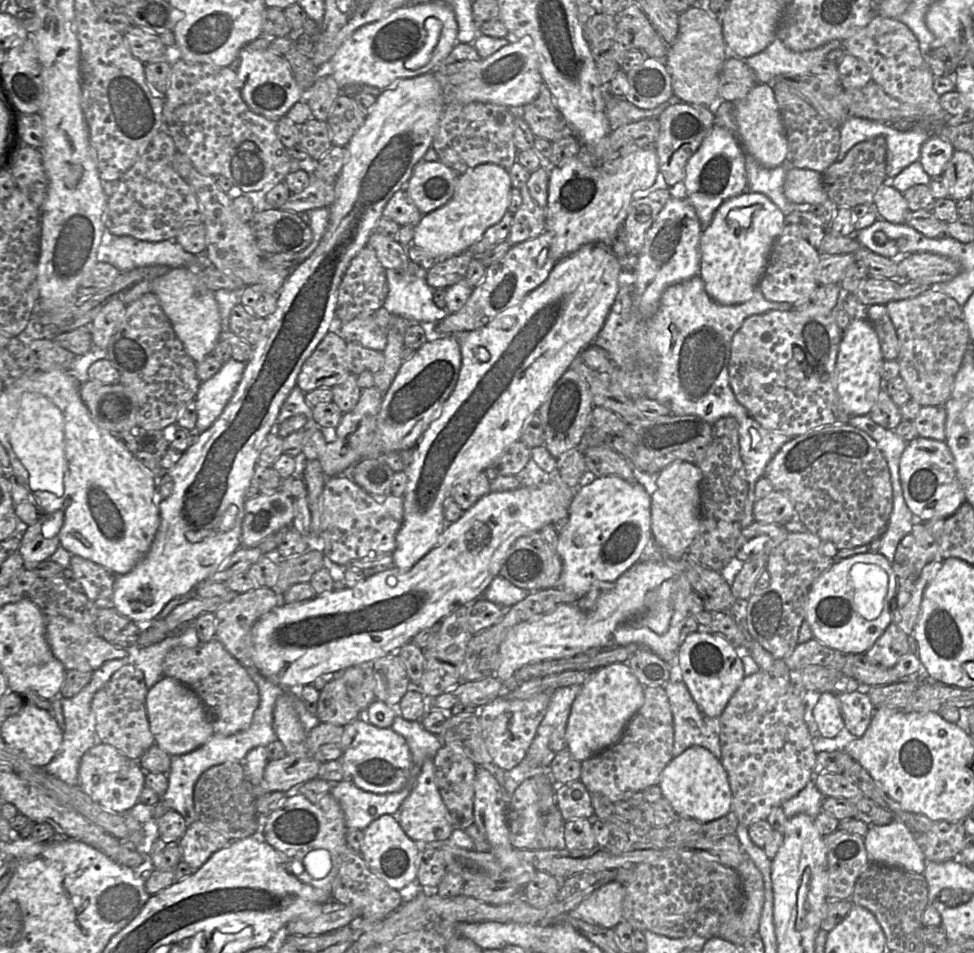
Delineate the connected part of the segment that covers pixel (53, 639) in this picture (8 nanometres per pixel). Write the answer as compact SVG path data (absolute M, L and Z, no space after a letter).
M45 616L46 638L53 655L63 664L65 670L94 672L104 662L128 656L125 648L116 648L82 626L75 624L63 616Z

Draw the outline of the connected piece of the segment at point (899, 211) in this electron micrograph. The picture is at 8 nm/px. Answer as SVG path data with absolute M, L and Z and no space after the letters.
M887 177L874 195L873 204L880 219L894 224L905 223L906 215L910 211L903 194L890 185Z

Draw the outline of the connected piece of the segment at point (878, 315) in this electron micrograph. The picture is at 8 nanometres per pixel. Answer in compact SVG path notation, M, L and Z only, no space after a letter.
M875 304L865 308L865 317L874 328L885 360L896 360L899 351L899 339L889 317L886 305Z

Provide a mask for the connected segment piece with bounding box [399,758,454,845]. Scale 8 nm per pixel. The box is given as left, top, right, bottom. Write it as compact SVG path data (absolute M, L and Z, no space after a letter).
M430 758L423 762L410 794L399 807L399 824L405 834L419 845L446 840L454 830L448 810L436 786L434 765Z

